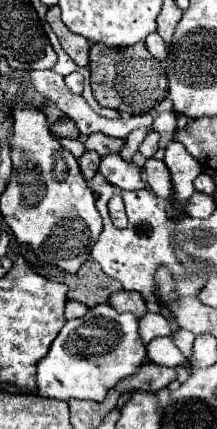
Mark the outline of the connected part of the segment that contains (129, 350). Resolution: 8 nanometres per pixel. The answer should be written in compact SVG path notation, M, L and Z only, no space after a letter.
M96 305L88 309L82 319L66 321L54 339L48 355L38 361L38 395L62 401L92 399L104 401L108 389L120 379L138 371L146 361L146 349L138 335L138 321L132 313L116 313L110 305Z

